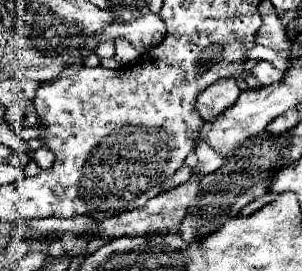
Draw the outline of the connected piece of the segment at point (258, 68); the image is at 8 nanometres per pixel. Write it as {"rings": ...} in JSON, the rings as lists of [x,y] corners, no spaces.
{"rings":[[[256,63],[252,69],[252,75],[262,83],[262,85],[270,85],[276,81],[282,81],[284,73],[278,71],[272,63]]]}

